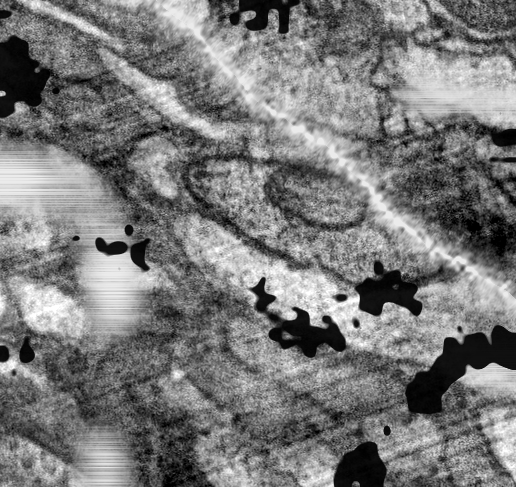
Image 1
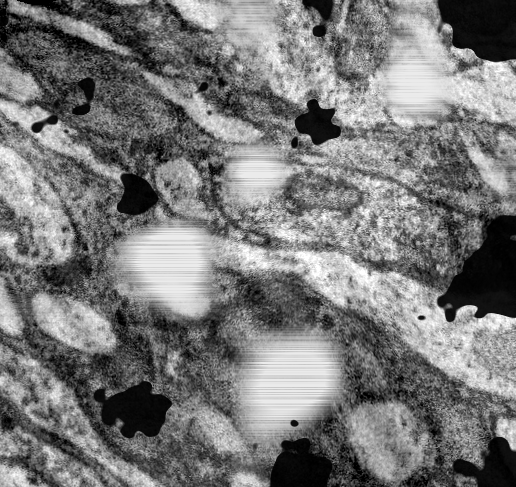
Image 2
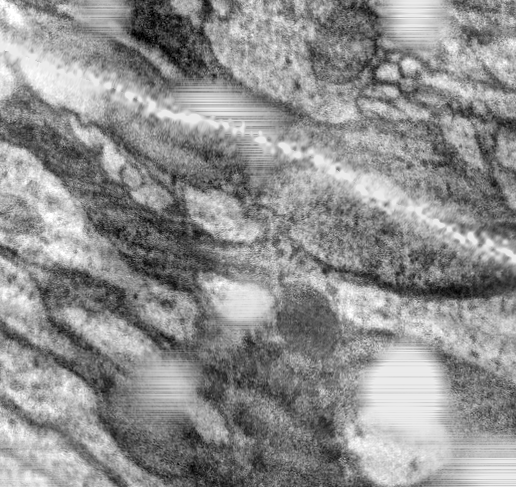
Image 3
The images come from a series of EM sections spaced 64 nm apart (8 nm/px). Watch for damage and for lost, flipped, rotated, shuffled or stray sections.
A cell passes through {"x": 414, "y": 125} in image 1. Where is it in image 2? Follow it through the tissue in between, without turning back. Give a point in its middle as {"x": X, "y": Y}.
{"x": 426, "y": 121}

